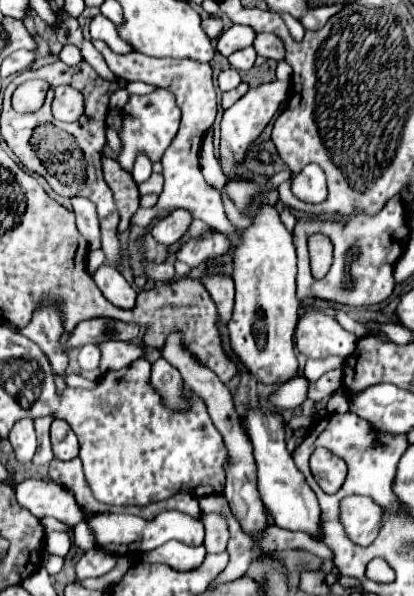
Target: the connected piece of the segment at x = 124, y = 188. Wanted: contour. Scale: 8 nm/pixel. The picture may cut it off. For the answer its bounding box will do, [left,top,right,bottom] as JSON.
[102,157,140,233]

